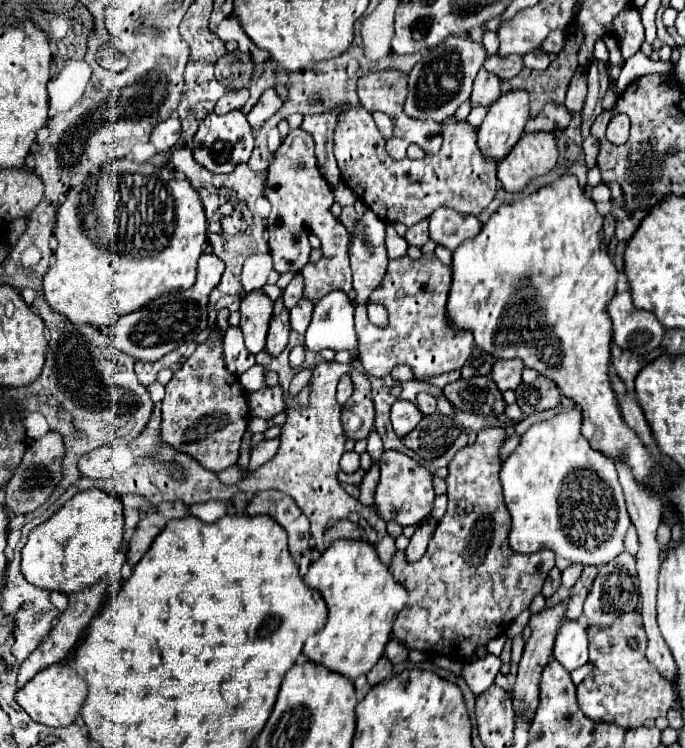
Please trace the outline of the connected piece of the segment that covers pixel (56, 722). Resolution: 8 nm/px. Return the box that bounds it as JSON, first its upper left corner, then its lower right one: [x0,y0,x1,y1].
[16,664,88,728]

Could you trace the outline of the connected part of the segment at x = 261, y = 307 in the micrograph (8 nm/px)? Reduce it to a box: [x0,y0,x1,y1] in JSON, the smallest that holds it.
[240,290,272,350]

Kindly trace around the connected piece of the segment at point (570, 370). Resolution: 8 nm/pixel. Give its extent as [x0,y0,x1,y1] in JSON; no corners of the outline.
[448,174,660,482]

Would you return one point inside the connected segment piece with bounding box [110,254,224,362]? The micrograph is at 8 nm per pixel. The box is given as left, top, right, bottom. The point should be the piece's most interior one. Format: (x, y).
(148, 334)

